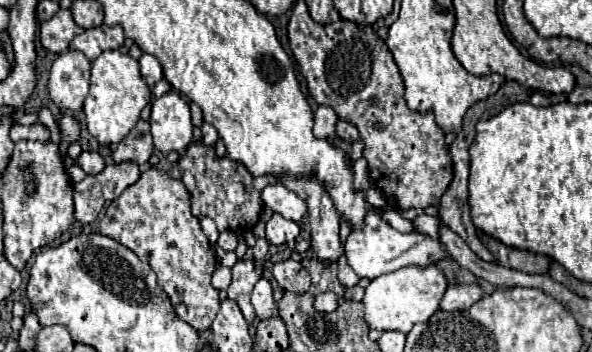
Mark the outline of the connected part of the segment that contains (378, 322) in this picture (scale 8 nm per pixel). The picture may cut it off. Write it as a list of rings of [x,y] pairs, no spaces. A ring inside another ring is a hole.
[[[434,264],[430,266],[404,266],[390,274],[378,276],[370,282],[364,294],[364,318],[370,328],[380,332],[400,330],[408,334],[414,324],[426,322],[440,306],[440,300],[448,288],[448,280]]]

